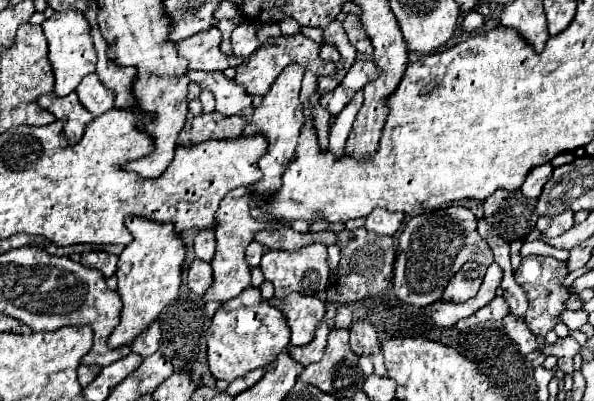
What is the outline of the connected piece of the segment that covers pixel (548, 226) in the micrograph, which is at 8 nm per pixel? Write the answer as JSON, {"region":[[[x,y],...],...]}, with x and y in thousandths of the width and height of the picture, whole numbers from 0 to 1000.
{"region":[[[951,524],[948,534],[934,539],[934,544],[921,544],[921,539],[911,539],[904,549],[904,569],[907,569],[907,599],[924,599],[924,594],[934,594],[948,579],[955,579],[961,564],[965,564],[965,529],[961,524]]]}

